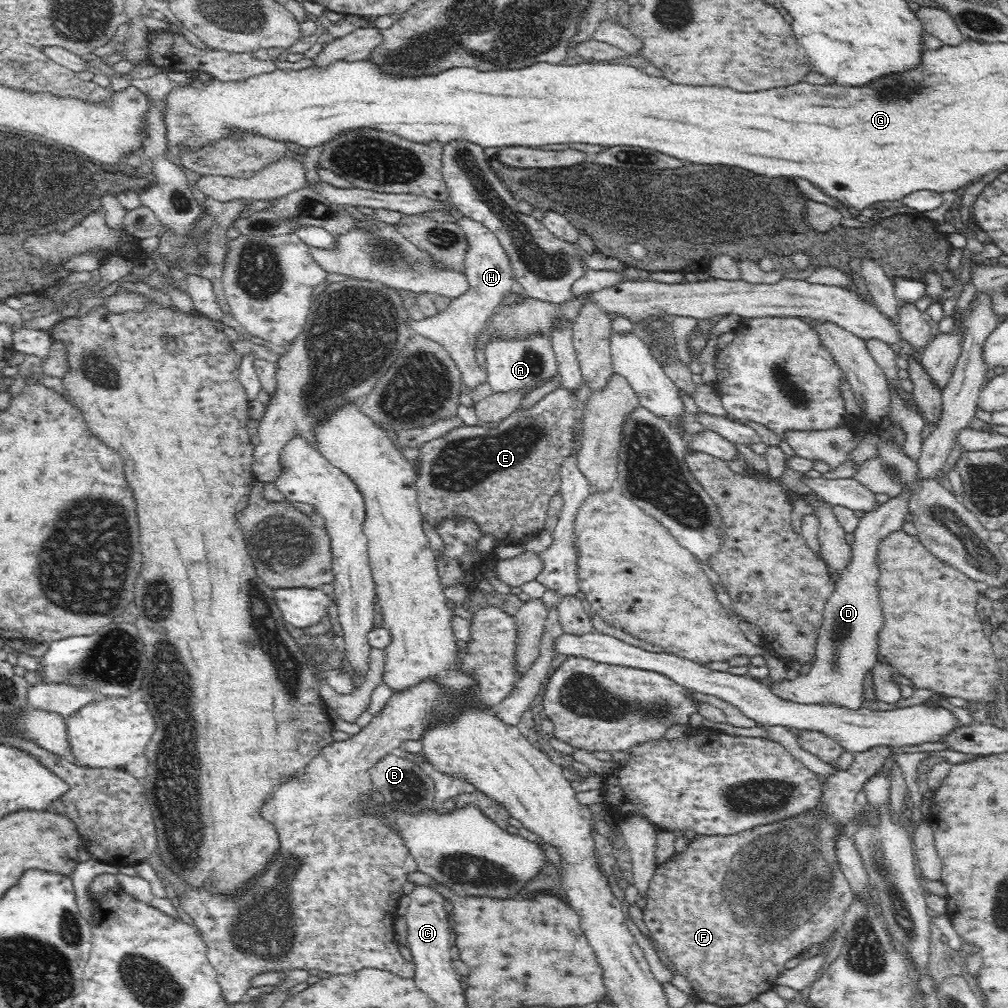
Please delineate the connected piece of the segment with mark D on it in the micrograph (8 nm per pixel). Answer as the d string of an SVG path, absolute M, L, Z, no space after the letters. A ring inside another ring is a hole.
M894 498L890 502L880 502L874 510L864 512L858 518L858 526L852 532L849 546L850 558L846 568L834 580L834 592L826 608L822 610L822 620L818 626L820 638L813 658L808 662L808 672L789 680L784 685L773 685L780 696L802 703L832 703L848 707L862 707L864 680L869 668L878 663L877 638L883 624L883 612L876 586L877 546L880 540L892 530L902 528L908 515L908 501Z

